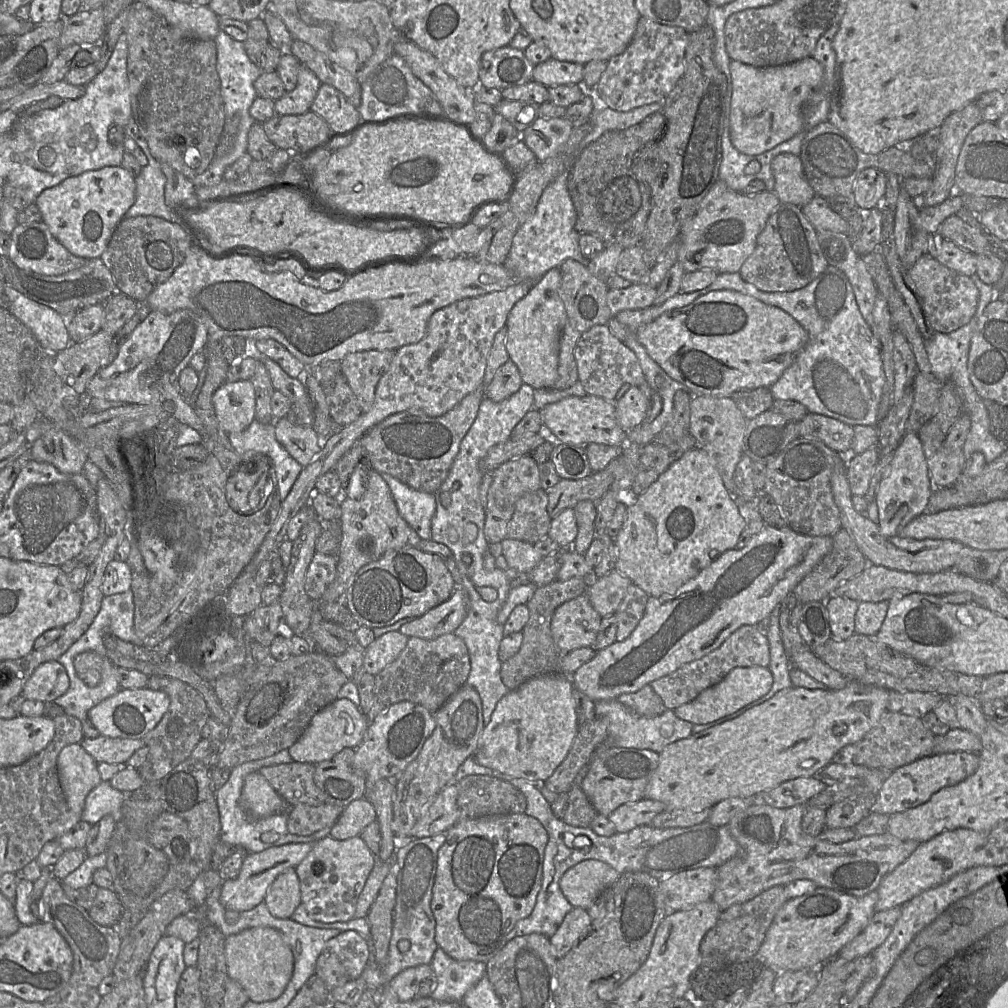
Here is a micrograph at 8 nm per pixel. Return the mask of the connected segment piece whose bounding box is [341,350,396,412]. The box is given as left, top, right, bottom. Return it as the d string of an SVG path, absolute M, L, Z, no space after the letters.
M366 350L349 353L341 361L341 373L362 412L372 407L377 384L388 371L395 354L395 350Z

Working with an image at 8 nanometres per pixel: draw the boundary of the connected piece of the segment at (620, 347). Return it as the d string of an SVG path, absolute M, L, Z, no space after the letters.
M596 325L585 331L574 348L574 357L578 381L583 385L587 395L614 402L622 385L627 383L639 387L645 381L645 375L634 352L616 338L607 325Z

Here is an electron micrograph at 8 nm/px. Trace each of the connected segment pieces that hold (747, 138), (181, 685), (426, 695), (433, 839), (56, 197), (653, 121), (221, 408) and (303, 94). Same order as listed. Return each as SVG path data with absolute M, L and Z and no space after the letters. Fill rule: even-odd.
M812 56L776 66L755 67L731 60L733 93L730 108L730 140L746 155L758 155L791 139L804 129L802 107L820 87L823 65Z
M150 676L146 688L166 693L170 705L159 723L144 736L149 748L145 762L138 772L145 782L158 782L169 774L176 766L190 757L191 752L202 739L202 729L210 713L202 695L190 685L170 677Z
M455 633L434 640L410 637L398 658L375 676L372 706L366 717L372 722L391 705L403 701L422 705L435 715L466 684L470 669L468 648Z
M445 833L416 838L395 851L391 863L396 872L396 897L388 955L383 967L369 963L362 972L360 978L364 980L366 988L381 989L401 971L431 963L438 946L435 942L436 922L430 903L437 870L438 850L445 843L445 840ZM401 940L407 940L410 943L406 952L401 952L398 949L398 942Z
M107 166L69 177L43 190L35 202L42 214L42 221L70 253L94 259L105 251L114 230L134 204L135 189L135 176L127 169Z
M662 111L654 112L640 123L627 129L609 131L588 145L575 161L567 180L567 188L576 211L575 229L578 233L592 234L606 245L619 245L623 249L641 245L651 211L651 190L632 171L636 152L648 143L659 140L665 131L666 119Z
M250 380L226 381L213 394L217 420L226 433L245 430L255 419L255 390Z
M301 64L296 87L275 101L275 113L277 115L300 115L310 111L321 84L319 78Z

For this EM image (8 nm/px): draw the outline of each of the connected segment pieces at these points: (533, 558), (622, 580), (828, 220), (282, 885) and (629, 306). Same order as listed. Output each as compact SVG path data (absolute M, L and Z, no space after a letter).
M505 538L501 545L508 567L518 574L528 574L543 559L531 543Z
M615 568L587 588L586 594L593 608L602 616L613 615L621 604L631 580Z
M815 196L802 207L802 212L816 231L830 230L846 233L848 223L839 214L834 212L828 204L827 199Z
M294 868L286 869L274 880L263 903L276 918L291 917L301 903L300 883Z
M646 282L631 283L627 288L610 289L607 294L607 304L612 317L624 310L638 310L654 305L657 288Z

